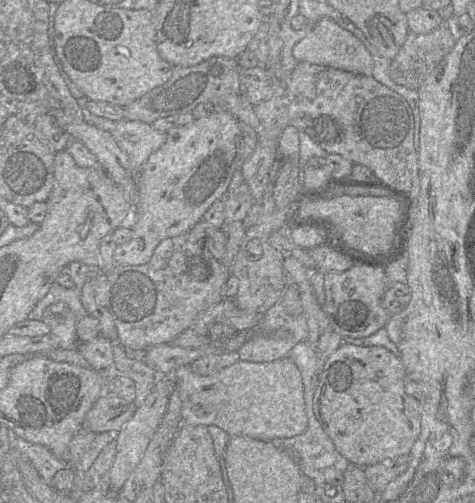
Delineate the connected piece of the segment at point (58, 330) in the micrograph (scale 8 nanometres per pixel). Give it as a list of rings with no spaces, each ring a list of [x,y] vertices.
[[[64,302],[53,303],[44,310],[42,321],[50,327],[54,348],[76,347],[79,343],[76,336],[77,318]]]

